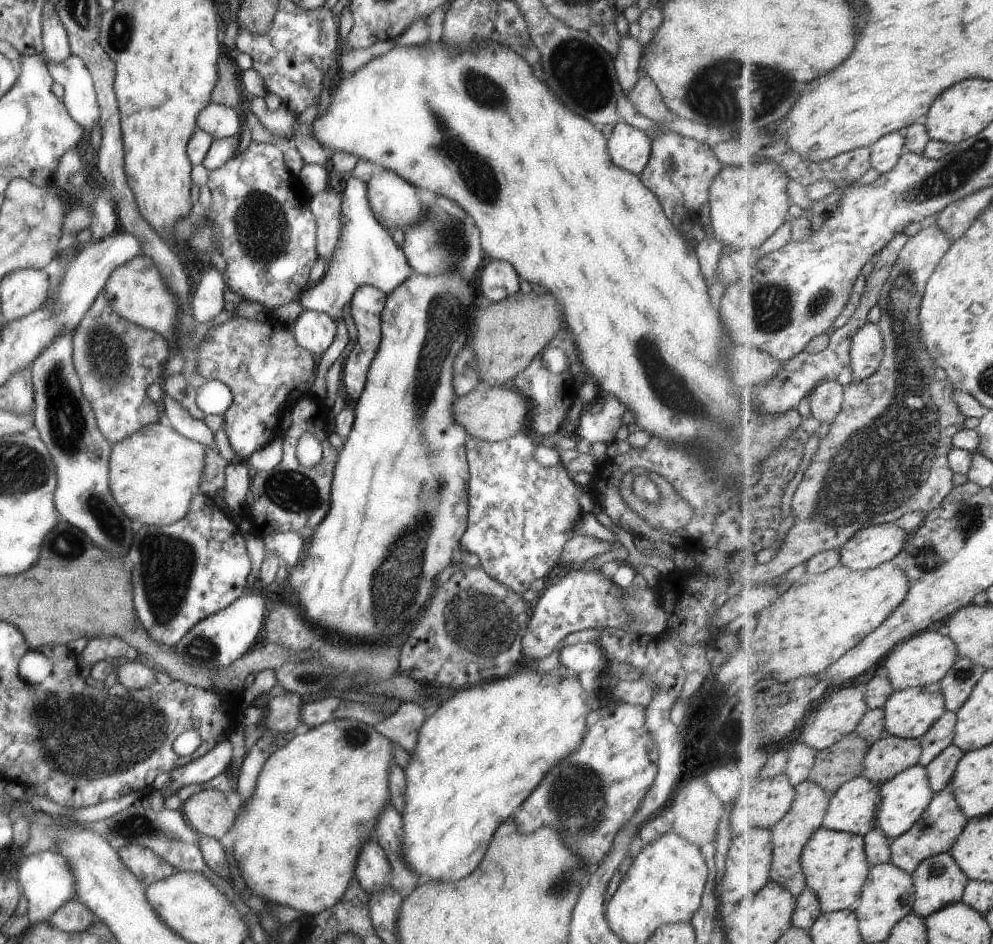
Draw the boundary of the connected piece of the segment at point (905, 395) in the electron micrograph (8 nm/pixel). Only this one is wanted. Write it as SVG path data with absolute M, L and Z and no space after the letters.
M931 221L929 227L923 228L919 233L911 237L906 247L901 251L899 260L897 260L895 266L893 266L891 274L883 287L883 293L878 304L882 308L882 317L878 325L882 330L882 337L884 338L884 359L882 360L880 369L872 377L864 381L859 381L858 383L853 383L845 390L844 403L840 415L835 419L835 422L830 424L829 432L821 441L819 449L813 455L809 467L804 472L803 480L801 480L794 492L791 501L791 510L788 513L789 534L787 534L787 538L783 540L780 554L779 551L775 549L766 557L755 560L739 561L735 569L734 576L736 579L745 580L745 582L751 582L751 580L753 580L755 583L768 583L769 581L782 580L785 574L792 568L806 563L817 553L831 549L842 549L845 543L849 542L858 530L875 524L884 525L885 523L895 522L895 520L899 520L901 516L905 516L905 514L909 514L909 512L921 511L927 515L933 512L933 510L952 493L954 489L953 486L955 486L955 484L953 484L954 470L950 465L948 454L952 452L954 446L953 437L955 434L966 428L964 425L966 417L961 414L959 406L957 406L955 400L953 400L953 390L955 388L952 382L947 378L935 380L935 370L937 370L936 362L932 354L926 351L926 346L922 343L922 338L920 337L920 306L924 292L926 291L926 286L932 274L936 272L937 266L940 265L941 259L948 253L948 250L952 249L952 244L952 240L949 240L949 237L944 233L944 230L940 228L937 222Z

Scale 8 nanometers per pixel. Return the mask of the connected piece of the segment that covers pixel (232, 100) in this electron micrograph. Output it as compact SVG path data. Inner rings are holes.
M219 56L216 67L217 80L210 94L210 101L235 108L239 102L239 80L233 72L233 64L225 56Z

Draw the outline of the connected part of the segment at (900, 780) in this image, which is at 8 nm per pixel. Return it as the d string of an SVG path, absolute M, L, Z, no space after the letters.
M919 764L898 774L893 780L881 784L880 795L881 802L877 811L877 824L890 840L894 840L908 833L917 824L917 821L932 804L936 792L929 782L928 770Z

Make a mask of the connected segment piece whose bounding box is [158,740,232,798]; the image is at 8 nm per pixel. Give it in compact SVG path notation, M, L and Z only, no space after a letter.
M226 740L213 745L205 754L172 768L169 773L169 786L158 790L163 798L176 793L182 786L208 783L216 774L226 770L230 763L232 744Z

